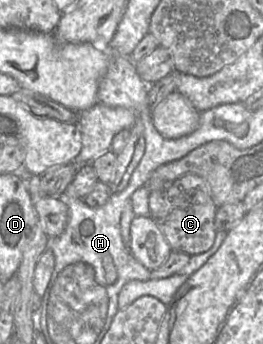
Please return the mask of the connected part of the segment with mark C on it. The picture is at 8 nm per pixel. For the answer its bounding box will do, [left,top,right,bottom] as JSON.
[149,174,216,254]

